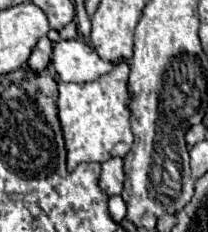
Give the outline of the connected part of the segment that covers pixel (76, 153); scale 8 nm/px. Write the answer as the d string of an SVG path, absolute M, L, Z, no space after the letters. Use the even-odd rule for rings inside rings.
M118 61L114 69L90 83L58 83L58 119L66 143L66 167L74 171L82 161L104 163L112 157L124 157L132 147L130 131L130 95L128 95L128 63Z

